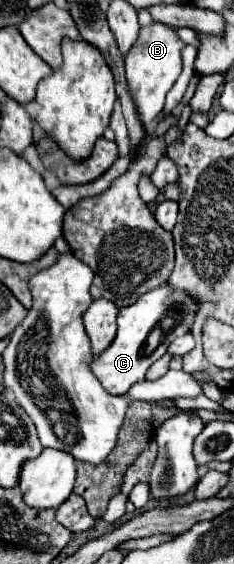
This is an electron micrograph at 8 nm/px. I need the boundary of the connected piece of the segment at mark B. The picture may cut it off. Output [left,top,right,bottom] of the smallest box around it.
[125,22,187,126]

